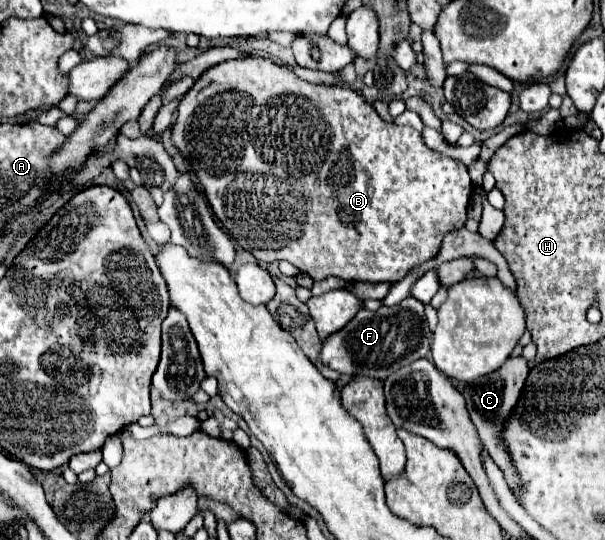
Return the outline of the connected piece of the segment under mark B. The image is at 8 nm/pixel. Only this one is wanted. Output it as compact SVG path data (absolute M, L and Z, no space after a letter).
M245 55L243 59L231 59L217 63L209 67L195 85L183 95L177 107L177 121L171 127L171 143L173 147L187 159L193 173L197 175L203 193L215 213L215 217L221 221L221 225L227 229L227 233L255 259L273 263L287 259L293 263L299 271L313 277L313 281L321 281L329 275L341 277L345 281L389 281L395 283L407 275L409 269L415 265L431 259L437 255L441 239L447 231L459 229L467 221L467 205L473 191L471 177L467 173L467 167L459 161L453 161L433 149L429 149L421 137L419 131L413 127L399 127L385 123L373 105L365 101L365 97L349 87L339 85L313 85L303 79L299 79L289 67L283 67L275 63L269 57L261 55Z

